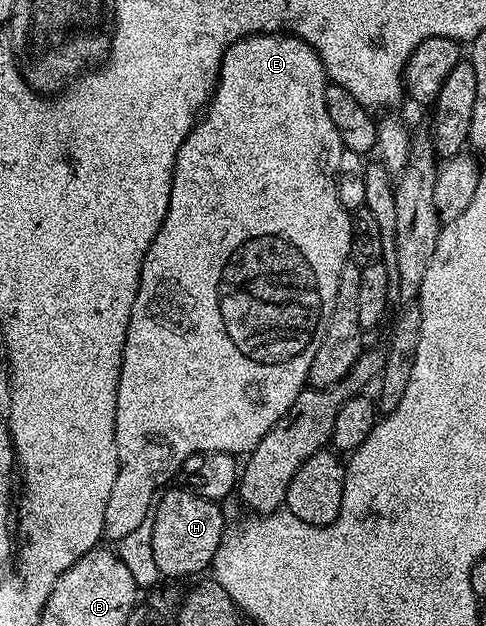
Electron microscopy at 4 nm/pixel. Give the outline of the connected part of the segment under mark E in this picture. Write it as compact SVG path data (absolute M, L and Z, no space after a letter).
M257 33L254 37L241 37L226 49L218 72L218 83L190 134L180 143L172 175L172 195L164 223L156 231L156 239L144 255L140 271L140 283L136 291L136 303L126 332L124 355L120 367L120 379L116 391L116 451L118 474L112 483L112 495L108 495L108 507L104 507L103 538L107 542L123 541L140 523L151 516L156 494L182 472L182 465L197 453L249 454L260 439L272 431L274 424L296 403L302 389L307 388L312 359L320 351L324 331L328 331L328 319L332 319L332 307L336 303L340 271L351 260L353 243L352 217L342 206L338 194L338 181L334 176L342 165L344 146L336 123L328 116L326 87L328 78L318 53L298 37L281 33Z

